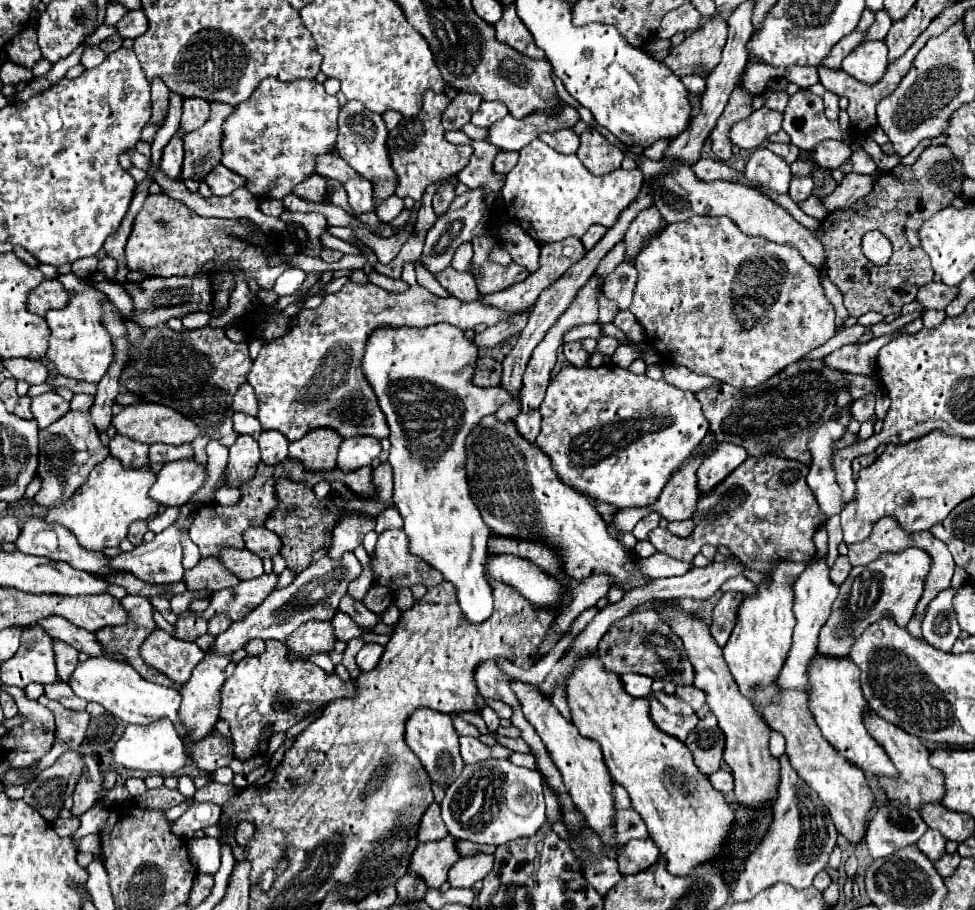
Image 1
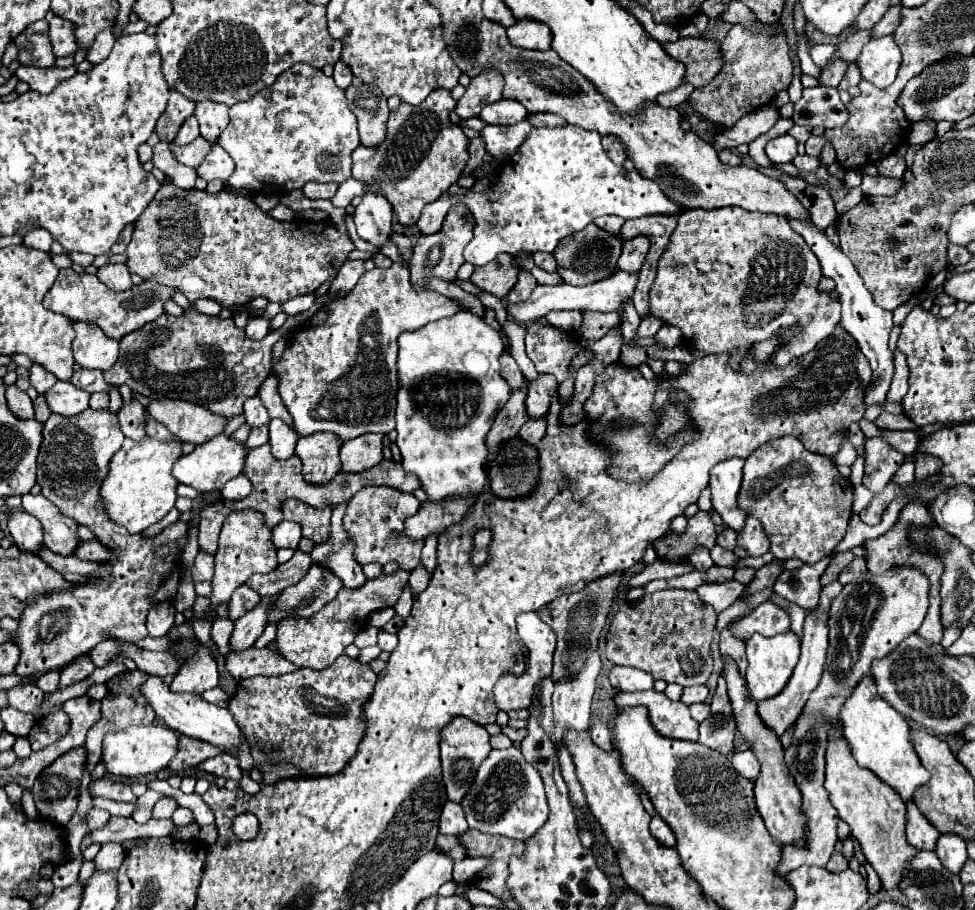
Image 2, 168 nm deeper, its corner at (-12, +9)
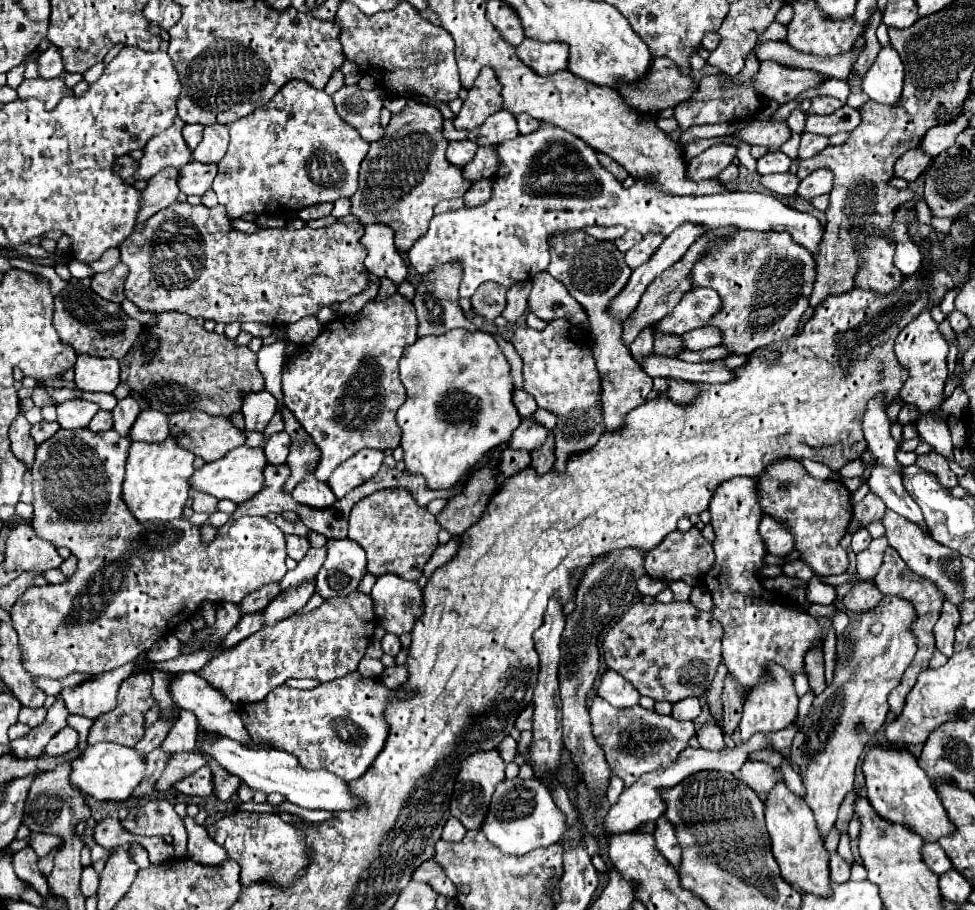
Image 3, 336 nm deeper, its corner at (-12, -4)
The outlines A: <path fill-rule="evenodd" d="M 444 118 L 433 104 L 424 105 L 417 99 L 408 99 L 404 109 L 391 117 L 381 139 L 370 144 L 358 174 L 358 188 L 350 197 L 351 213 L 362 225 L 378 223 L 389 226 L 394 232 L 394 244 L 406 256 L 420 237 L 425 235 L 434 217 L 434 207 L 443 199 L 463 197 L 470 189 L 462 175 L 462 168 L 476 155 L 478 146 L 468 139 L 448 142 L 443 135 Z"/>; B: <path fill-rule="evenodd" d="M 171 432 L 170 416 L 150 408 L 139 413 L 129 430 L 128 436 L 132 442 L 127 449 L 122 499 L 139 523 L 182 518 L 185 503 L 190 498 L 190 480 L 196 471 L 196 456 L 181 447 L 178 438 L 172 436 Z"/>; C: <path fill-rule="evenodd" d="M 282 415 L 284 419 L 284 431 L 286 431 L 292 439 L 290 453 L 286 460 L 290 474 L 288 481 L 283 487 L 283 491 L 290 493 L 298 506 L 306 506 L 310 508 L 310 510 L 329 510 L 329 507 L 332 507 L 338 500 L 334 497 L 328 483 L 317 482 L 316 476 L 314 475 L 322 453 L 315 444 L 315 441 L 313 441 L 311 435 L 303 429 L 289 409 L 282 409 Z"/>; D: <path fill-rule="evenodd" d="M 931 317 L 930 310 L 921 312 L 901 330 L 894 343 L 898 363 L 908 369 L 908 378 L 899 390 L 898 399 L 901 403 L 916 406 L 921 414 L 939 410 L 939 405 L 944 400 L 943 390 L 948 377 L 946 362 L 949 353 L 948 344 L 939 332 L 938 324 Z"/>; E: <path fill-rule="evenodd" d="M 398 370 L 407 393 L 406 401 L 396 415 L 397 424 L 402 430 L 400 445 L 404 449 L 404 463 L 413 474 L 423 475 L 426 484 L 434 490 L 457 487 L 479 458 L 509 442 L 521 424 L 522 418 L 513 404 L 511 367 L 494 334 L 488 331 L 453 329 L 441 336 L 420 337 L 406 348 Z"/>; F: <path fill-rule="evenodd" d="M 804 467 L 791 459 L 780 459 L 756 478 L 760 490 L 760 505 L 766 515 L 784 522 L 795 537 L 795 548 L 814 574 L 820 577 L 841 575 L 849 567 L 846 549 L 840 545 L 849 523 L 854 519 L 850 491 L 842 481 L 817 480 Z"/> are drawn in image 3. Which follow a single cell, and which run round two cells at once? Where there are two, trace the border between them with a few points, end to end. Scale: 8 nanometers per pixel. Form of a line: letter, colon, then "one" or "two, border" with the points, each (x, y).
A: two, border (449, 142), (445, 148), (445, 157), (461, 168)
B: two, border (171, 435), (159, 442), (132, 442)
C: two, border (313, 472), (311, 471), (291, 493)
D: one
E: one
F: one

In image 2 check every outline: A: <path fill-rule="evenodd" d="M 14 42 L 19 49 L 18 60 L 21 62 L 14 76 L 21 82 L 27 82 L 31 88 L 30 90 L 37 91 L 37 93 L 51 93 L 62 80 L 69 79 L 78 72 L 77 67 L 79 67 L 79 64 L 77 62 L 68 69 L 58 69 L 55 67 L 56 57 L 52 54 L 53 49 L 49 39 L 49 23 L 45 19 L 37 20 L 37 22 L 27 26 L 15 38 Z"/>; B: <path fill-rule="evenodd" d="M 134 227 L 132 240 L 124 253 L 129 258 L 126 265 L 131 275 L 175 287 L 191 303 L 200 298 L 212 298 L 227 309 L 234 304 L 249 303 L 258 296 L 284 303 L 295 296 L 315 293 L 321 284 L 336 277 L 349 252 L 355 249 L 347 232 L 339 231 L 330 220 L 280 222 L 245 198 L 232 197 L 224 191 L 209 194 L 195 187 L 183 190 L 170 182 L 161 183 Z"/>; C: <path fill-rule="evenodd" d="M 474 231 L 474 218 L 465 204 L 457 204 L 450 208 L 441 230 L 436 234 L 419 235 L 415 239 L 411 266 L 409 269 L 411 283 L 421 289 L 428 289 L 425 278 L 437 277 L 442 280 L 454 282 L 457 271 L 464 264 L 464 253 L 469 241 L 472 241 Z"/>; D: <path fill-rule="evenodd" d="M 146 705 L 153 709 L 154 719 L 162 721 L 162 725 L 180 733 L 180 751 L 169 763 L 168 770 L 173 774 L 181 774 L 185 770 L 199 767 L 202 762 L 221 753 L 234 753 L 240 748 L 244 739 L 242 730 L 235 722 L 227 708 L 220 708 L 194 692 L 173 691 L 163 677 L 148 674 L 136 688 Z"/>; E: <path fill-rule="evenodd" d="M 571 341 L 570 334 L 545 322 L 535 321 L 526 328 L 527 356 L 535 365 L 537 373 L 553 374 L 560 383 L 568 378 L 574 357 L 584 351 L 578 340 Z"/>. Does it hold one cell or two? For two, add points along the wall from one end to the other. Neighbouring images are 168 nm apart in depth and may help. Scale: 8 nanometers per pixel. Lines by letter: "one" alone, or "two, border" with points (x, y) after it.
A: two, border (21, 64), (33, 66), (54, 65)
B: one
C: one
D: two, border (180, 735), (189, 735), (214, 745), (219, 745), (226, 752)
E: one

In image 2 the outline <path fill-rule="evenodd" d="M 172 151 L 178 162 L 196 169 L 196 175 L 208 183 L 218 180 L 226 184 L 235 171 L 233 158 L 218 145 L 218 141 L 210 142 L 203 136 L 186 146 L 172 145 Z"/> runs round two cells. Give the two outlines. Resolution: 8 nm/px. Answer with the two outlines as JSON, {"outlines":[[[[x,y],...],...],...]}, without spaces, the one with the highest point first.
{"outlines":[[[[199,136],[186,146],[172,145],[172,151],[178,158],[178,162],[197,169],[204,162],[205,157],[207,157],[207,154],[213,149],[214,145],[218,145],[218,141],[210,142],[208,139],[203,138],[203,136]]],[[[214,145],[201,166],[196,169],[196,175],[211,182],[218,180],[226,184],[235,171],[234,161],[221,145]]]]}

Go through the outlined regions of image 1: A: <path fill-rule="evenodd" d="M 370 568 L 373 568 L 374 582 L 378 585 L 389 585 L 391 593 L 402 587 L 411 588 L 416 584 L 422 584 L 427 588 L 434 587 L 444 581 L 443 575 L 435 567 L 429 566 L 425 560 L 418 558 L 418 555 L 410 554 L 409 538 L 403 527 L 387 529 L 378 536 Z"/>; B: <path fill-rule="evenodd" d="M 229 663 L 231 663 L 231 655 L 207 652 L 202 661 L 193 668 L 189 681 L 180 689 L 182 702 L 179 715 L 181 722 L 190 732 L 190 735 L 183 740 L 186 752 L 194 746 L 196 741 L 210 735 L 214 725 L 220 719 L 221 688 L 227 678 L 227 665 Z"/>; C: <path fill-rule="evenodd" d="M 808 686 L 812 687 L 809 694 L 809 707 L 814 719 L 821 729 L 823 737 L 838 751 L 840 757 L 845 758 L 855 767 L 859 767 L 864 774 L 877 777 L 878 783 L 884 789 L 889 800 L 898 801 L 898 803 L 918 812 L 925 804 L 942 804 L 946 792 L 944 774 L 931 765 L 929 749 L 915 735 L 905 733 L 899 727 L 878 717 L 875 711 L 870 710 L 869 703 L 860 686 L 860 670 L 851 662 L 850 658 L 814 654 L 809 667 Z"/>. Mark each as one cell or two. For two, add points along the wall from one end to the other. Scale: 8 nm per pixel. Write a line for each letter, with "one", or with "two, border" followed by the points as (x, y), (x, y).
A: one
B: one
C: two, border (870, 710), (863, 718), (864, 725), (897, 770), (895, 777), (879, 776), (877, 778)

